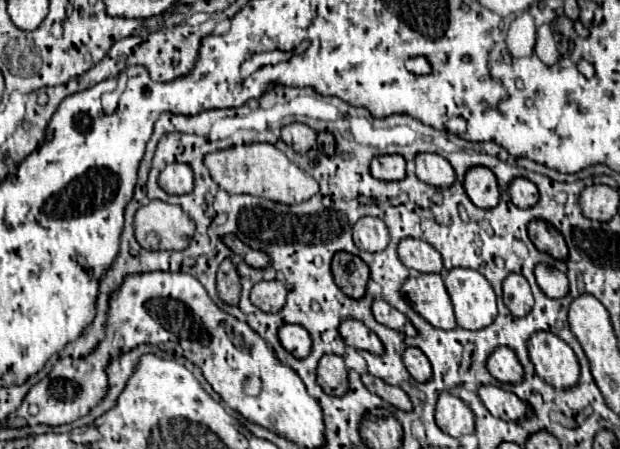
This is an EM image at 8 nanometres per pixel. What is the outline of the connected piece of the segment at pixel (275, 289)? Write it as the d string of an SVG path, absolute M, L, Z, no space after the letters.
M276 279L274 281L260 281L252 287L250 299L258 309L262 309L266 313L276 313L286 303L286 287Z

